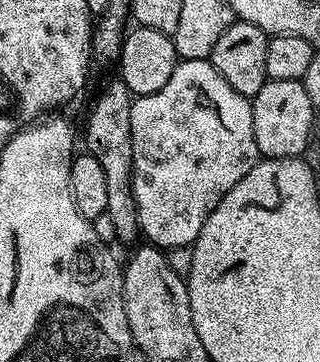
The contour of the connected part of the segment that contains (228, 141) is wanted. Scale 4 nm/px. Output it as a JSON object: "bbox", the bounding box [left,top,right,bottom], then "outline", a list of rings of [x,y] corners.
{"bbox":[130,58,262,248],"outline":[[[203,58],[202,60],[177,61],[170,80],[166,80],[166,84],[162,84],[162,88],[158,88],[158,92],[150,92],[149,94],[141,94],[133,97],[132,107],[130,108],[130,136],[132,137],[132,147],[134,148],[132,191],[134,192],[134,200],[138,208],[140,232],[151,245],[157,248],[191,246],[202,232],[202,224],[206,224],[210,212],[214,212],[214,208],[226,196],[226,192],[230,192],[234,188],[234,184],[238,184],[238,180],[242,180],[242,176],[246,176],[250,172],[250,168],[254,168],[256,163],[261,161],[262,158],[258,152],[258,144],[254,144],[251,101],[236,92],[226,82],[223,75],[212,67],[211,61],[207,58]]]}

